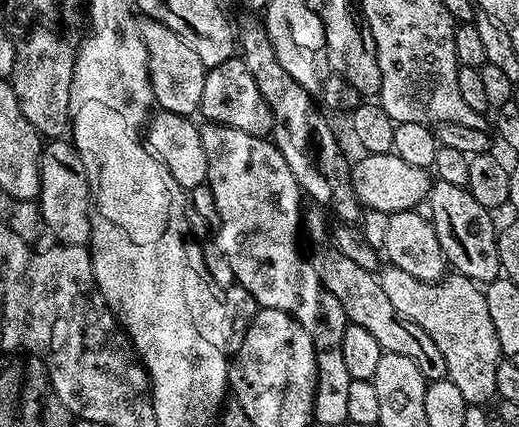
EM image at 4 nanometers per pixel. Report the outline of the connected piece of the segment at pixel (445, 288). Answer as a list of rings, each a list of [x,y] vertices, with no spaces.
[[[392,266],[382,267],[379,279],[383,294],[387,294],[395,310],[431,334],[435,346],[439,346],[443,353],[443,362],[447,362],[447,379],[455,382],[466,402],[488,405],[488,400],[497,396],[495,370],[499,370],[503,357],[499,338],[495,334],[495,322],[491,322],[491,314],[487,310],[484,291],[474,281],[460,274],[449,274],[436,284],[428,284],[419,278],[411,278],[407,270]]]

